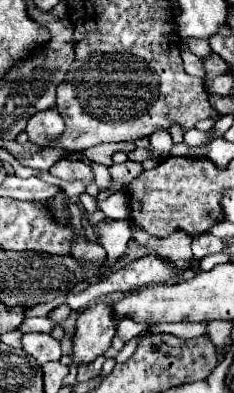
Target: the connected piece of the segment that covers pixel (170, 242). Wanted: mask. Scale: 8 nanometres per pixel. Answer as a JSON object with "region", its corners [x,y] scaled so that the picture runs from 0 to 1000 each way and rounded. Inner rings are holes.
{"region":[[[560,573],[560,588],[568,588],[568,608],[594,613],[611,628],[645,634],[654,644],[671,644],[688,654],[739,659],[731,669],[748,684],[799,684],[799,674],[816,674],[816,664],[833,664],[833,674],[850,674],[850,664],[825,654],[816,603],[799,593],[756,588],[705,608],[671,608],[671,603],[645,603],[637,593],[585,583],[577,573]]]}

